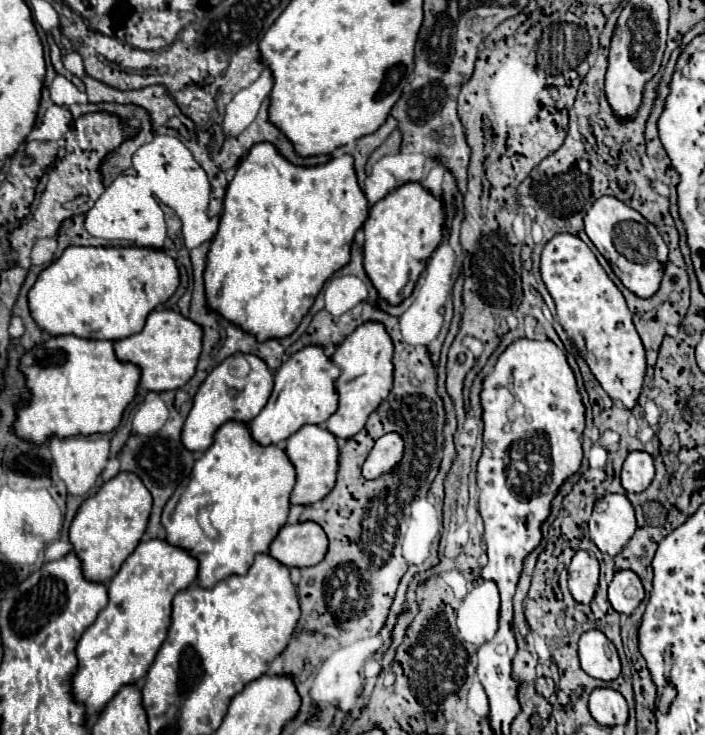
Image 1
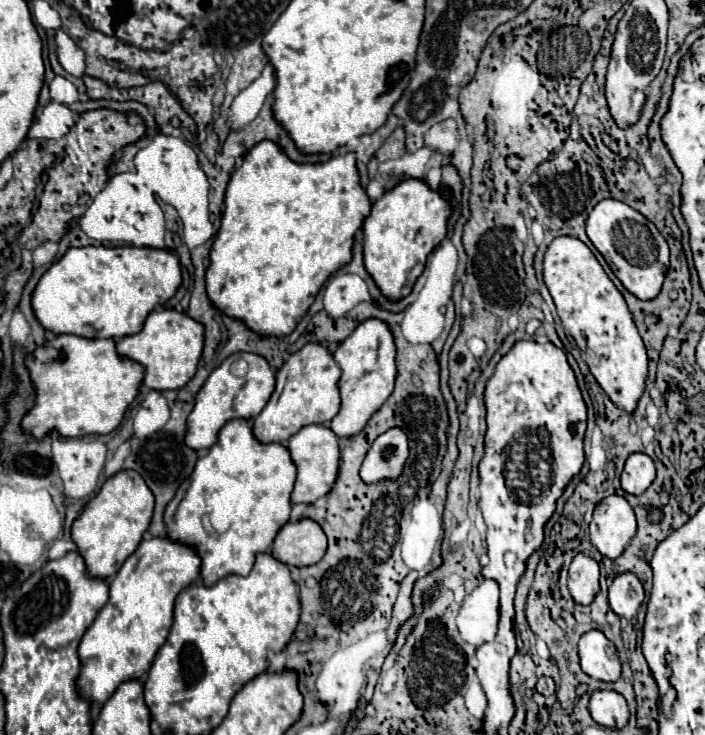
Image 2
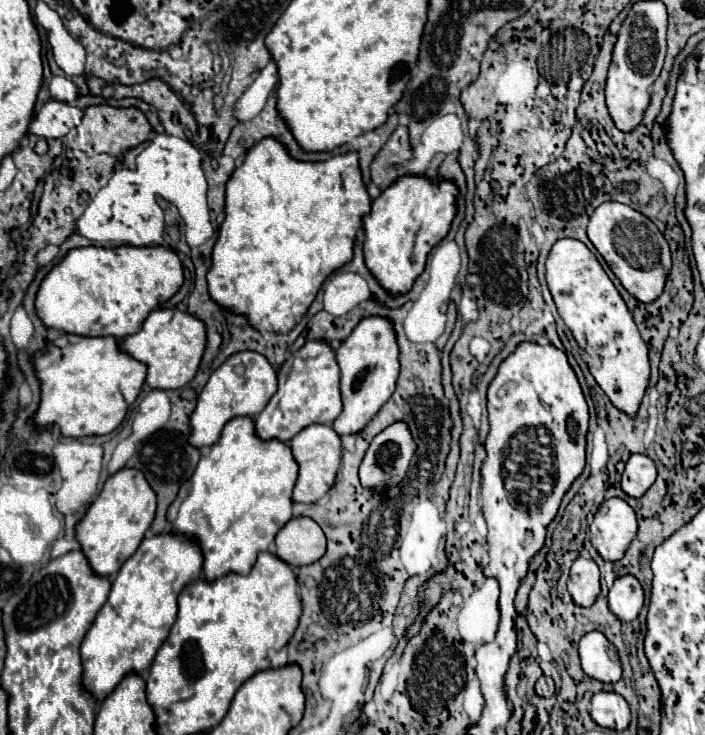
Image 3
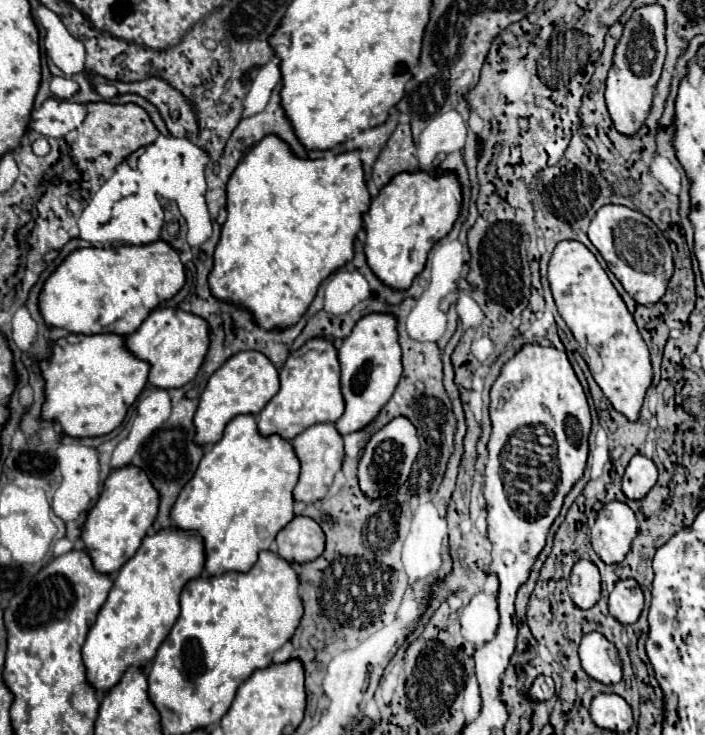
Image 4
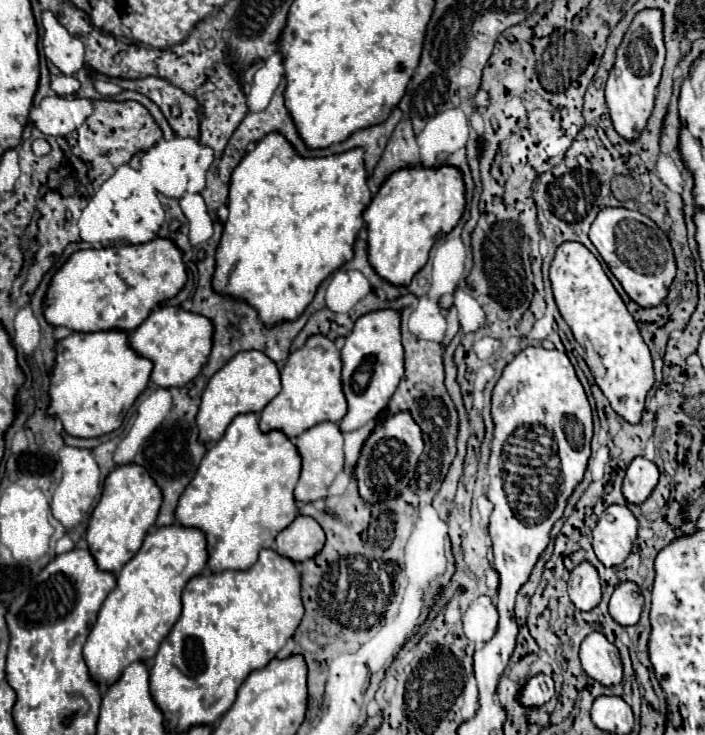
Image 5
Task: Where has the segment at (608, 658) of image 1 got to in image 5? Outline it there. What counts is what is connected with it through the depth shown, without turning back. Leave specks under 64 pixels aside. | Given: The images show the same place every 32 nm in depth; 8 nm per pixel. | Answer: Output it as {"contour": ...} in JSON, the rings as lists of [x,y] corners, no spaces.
{"contour":[[[592,632],[580,646],[580,660],[584,672],[604,684],[616,686],[622,680],[622,662],[618,648],[606,640],[604,634]]]}

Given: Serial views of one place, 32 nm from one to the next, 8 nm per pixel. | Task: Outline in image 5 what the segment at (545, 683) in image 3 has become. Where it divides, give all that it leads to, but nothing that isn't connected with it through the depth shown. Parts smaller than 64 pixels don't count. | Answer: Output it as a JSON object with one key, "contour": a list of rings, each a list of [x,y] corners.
{"contour":[[[536,674],[518,690],[518,704],[524,708],[540,708],[556,694],[555,684],[550,676]]]}

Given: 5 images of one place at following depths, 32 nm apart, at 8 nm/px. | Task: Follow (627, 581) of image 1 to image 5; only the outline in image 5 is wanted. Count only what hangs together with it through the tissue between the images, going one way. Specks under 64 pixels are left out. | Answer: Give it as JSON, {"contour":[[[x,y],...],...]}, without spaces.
{"contour":[[[634,582],[618,584],[610,598],[610,616],[620,626],[634,626],[640,620],[644,598]]]}

